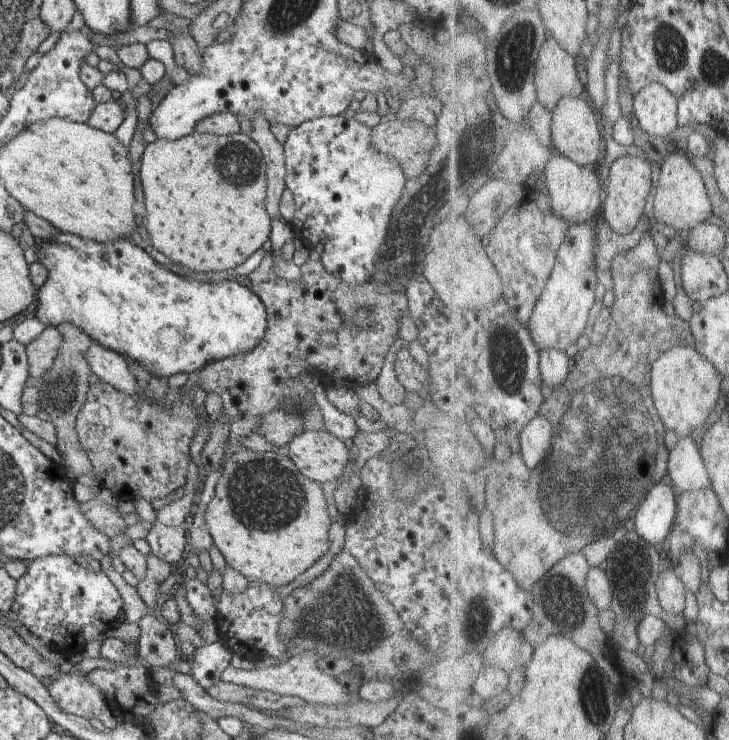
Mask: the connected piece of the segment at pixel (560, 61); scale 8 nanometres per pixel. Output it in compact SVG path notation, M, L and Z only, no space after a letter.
M554 37L542 48L537 86L539 102L554 112L564 98L582 97L586 92L578 70L578 60Z

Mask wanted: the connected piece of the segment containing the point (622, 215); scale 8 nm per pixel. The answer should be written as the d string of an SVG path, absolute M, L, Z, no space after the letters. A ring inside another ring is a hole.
M627 155L620 157L611 166L611 177L607 185L607 197L602 216L608 216L607 220L611 226L622 235L633 234L645 216L648 198L654 190L654 166L650 163L649 158Z

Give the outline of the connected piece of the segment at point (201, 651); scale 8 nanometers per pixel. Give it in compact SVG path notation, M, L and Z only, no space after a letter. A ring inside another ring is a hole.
M220 640L205 644L194 653L190 662L191 675L205 690L220 682L220 675L231 664L234 654L231 648Z

